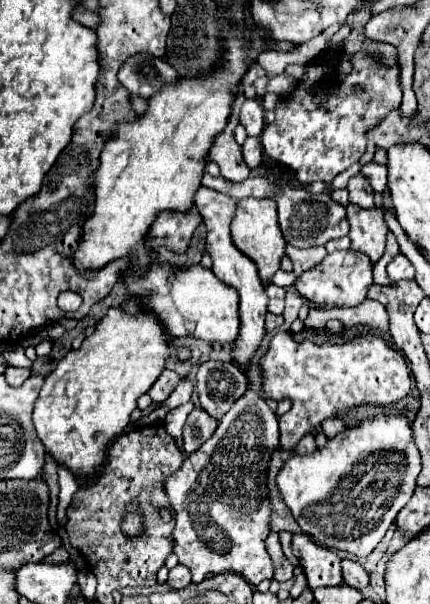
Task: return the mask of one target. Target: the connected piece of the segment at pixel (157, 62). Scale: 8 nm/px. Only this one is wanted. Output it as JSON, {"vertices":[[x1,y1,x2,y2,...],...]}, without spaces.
{"vertices":[[140,52,130,56,122,64,118,80,128,88,128,92,140,94,142,98,150,98,168,84,174,84,178,80,178,74,162,58,156,58,148,52]]}

